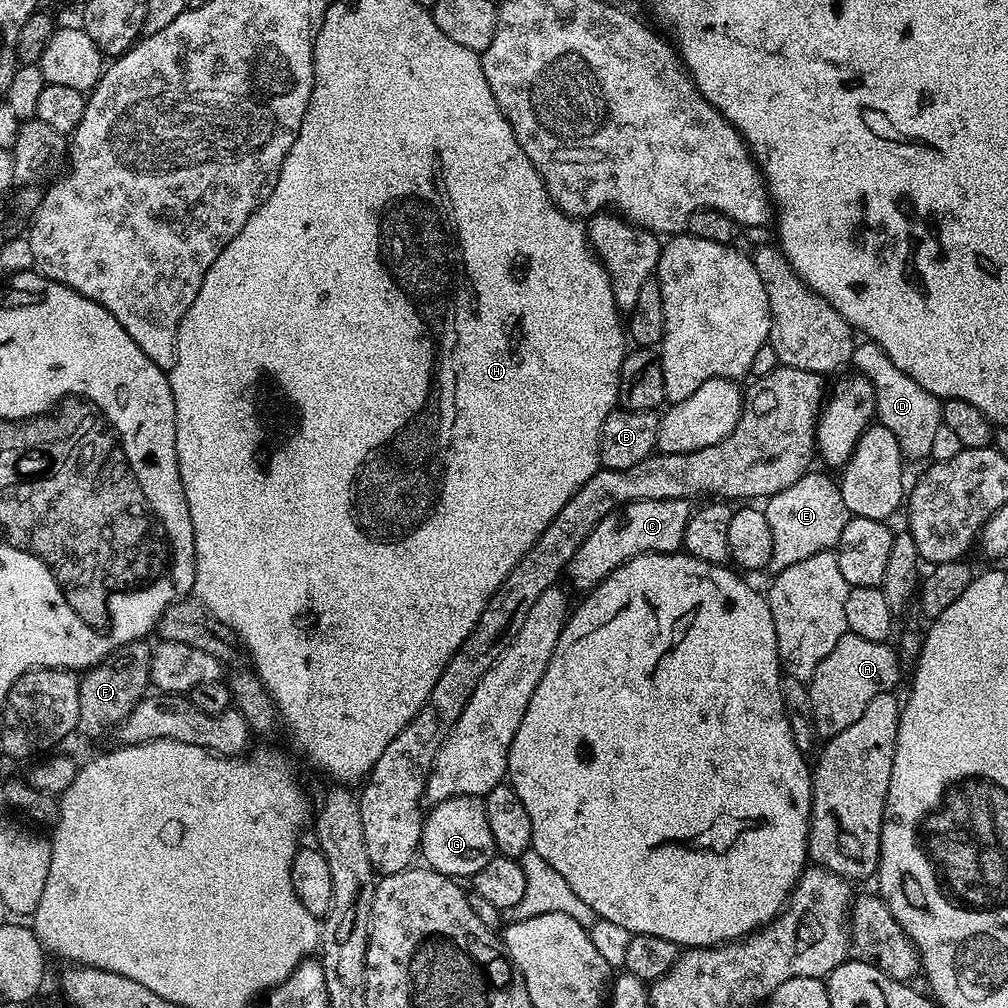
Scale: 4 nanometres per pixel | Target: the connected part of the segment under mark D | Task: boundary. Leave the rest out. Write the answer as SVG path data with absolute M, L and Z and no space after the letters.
M869 340L862 342L853 347L850 362L858 368L857 373L868 379L875 388L877 421L894 434L899 450L905 457L918 456L927 459L932 453L935 431L943 423L942 402L929 391L922 389L908 374L902 373L876 343Z

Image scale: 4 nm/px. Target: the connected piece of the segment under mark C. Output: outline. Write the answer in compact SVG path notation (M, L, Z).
M643 500L626 504L622 510L606 514L606 518L602 518L602 522L598 522L598 526L590 530L590 538L582 542L582 546L568 563L567 579L572 579L576 588L591 590L630 558L647 552L681 551L686 522L694 511L693 505L690 505L688 500Z

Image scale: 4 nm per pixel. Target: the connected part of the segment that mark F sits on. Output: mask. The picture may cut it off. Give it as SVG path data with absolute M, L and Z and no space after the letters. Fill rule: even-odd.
M147 639L135 640L111 652L102 663L95 664L79 677L78 722L79 735L104 736L120 727L138 702L149 695L150 668L153 645Z

